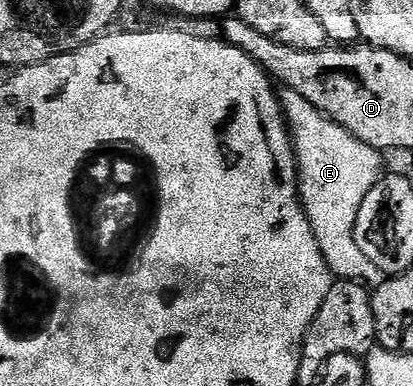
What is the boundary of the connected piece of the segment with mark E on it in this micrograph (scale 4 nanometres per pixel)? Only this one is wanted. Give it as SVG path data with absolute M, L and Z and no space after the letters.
M283 90L280 102L290 137L294 140L294 153L298 156L298 195L316 233L324 261L338 279L361 281L371 289L378 288L384 282L382 271L372 265L364 253L360 253L354 230L360 205L364 205L364 197L372 193L374 186L383 177L383 152L352 137L348 129L336 125L336 121L320 113L316 105L304 101L300 93Z

